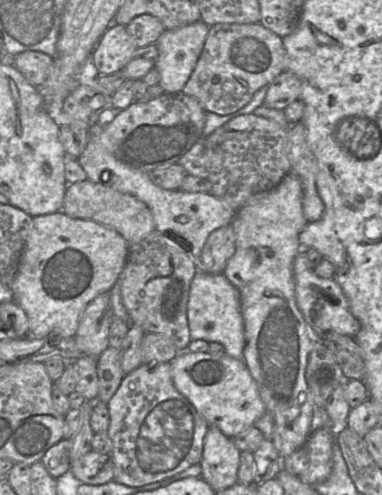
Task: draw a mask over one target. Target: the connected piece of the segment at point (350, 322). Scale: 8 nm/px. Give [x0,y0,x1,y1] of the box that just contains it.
[293,248,360,341]

